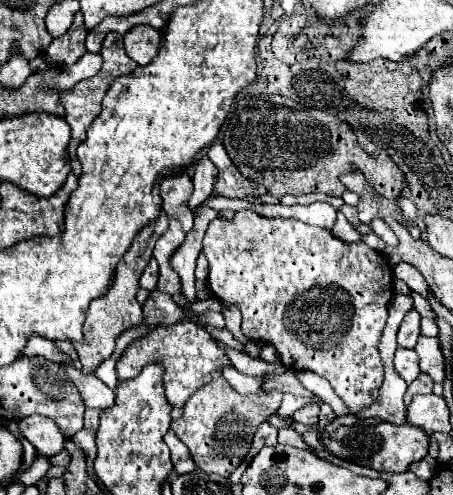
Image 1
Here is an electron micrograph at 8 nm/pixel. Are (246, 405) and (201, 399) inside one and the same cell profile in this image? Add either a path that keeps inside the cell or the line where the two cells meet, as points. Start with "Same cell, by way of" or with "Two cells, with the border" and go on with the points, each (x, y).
Same cell, by way of (224, 400)

